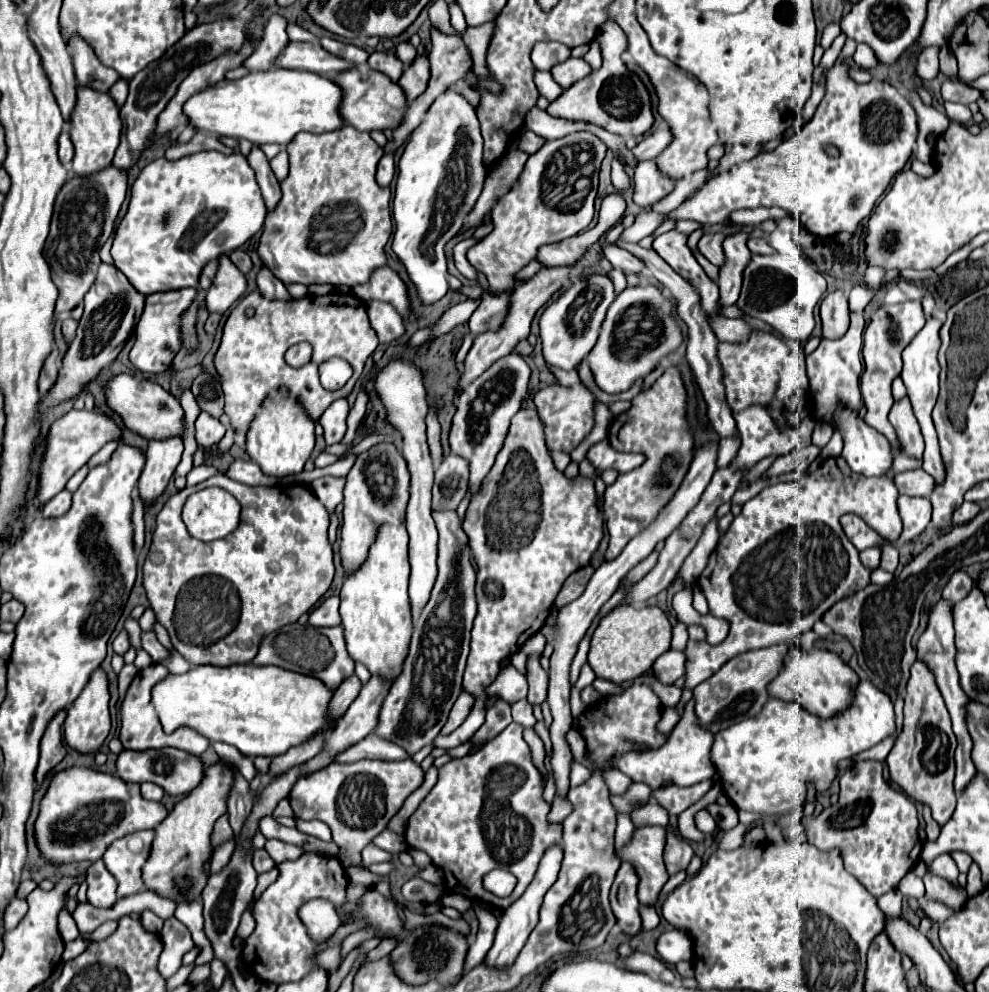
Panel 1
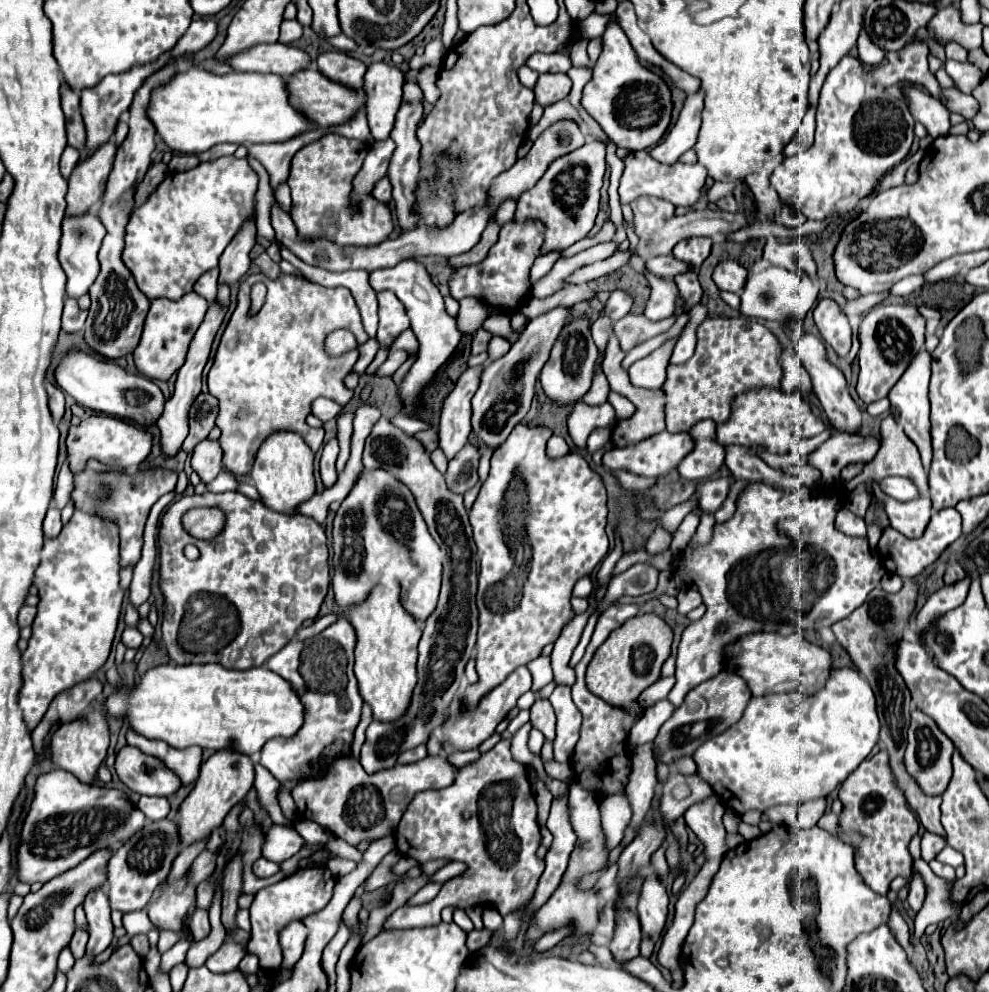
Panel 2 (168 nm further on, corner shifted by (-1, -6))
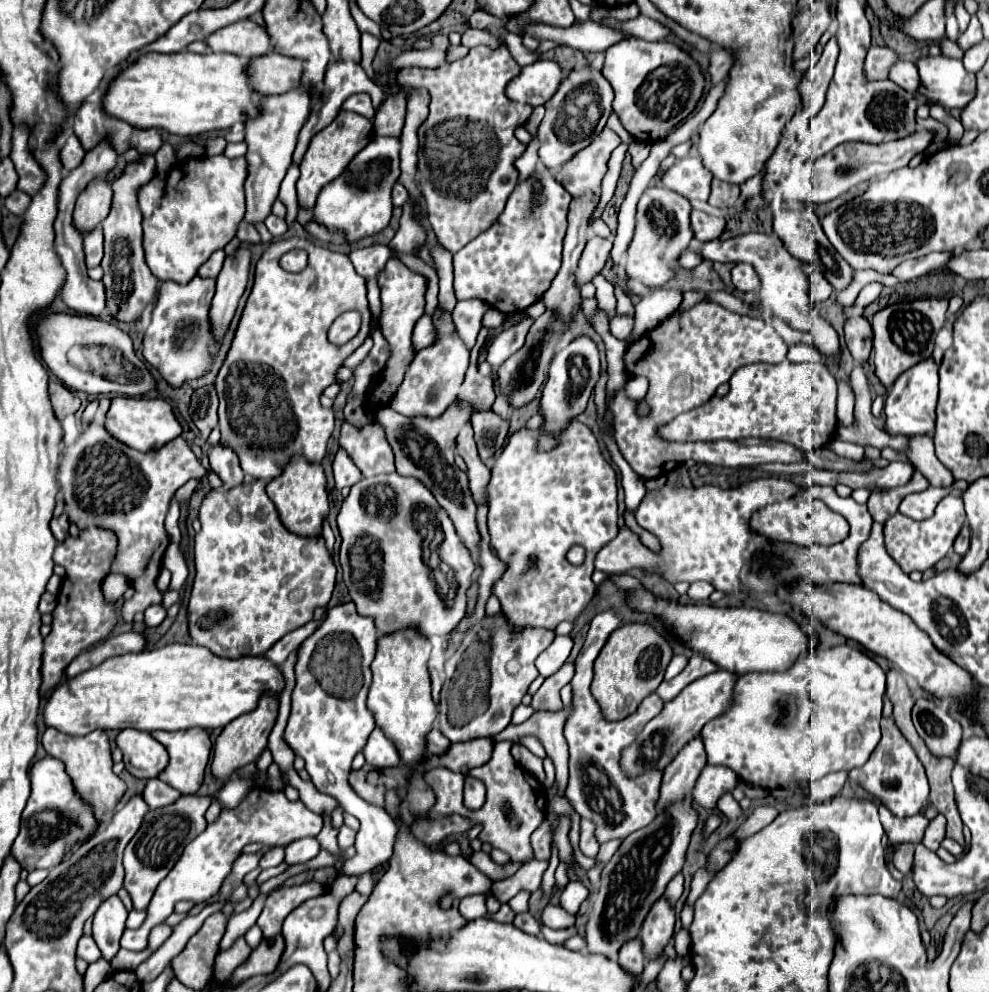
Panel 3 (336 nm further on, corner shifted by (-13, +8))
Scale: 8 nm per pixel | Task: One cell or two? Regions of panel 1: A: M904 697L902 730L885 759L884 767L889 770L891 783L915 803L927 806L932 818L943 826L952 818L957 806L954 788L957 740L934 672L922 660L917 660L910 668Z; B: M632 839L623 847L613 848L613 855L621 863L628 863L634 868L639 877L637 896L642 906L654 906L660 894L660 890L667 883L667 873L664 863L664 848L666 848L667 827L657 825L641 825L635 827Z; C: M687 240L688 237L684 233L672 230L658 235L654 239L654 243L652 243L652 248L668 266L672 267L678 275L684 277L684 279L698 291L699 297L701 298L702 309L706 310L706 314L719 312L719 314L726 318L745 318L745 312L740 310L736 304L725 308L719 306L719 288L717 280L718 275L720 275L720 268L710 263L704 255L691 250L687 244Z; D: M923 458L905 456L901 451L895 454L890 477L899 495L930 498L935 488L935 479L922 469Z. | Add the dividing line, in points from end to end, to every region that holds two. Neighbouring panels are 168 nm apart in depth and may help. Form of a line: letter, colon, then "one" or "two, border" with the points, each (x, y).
A: one
B: one
C: two, border (691, 250), (695, 260), (716, 282)
D: two, border (921, 468), (917, 467), (898, 471), (892, 477)

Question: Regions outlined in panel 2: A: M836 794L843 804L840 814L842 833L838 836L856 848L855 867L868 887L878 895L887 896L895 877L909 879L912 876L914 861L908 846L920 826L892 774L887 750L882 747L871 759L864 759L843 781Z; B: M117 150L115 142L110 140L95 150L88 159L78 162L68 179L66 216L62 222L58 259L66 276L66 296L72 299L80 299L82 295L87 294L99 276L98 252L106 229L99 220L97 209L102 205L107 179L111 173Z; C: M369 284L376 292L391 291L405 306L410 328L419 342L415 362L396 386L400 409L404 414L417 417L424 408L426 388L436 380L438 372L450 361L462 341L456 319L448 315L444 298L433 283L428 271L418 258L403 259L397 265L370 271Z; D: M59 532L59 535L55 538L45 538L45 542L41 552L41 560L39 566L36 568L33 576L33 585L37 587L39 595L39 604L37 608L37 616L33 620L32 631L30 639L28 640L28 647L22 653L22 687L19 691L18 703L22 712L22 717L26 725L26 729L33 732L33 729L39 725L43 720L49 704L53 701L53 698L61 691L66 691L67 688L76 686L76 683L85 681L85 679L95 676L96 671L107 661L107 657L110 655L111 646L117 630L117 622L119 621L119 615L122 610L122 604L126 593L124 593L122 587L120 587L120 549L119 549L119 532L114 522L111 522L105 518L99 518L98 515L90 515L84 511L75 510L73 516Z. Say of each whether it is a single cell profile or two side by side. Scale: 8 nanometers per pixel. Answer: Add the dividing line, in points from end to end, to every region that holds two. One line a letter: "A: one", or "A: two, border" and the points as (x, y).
A: one
B: two, border (96, 210), (91, 209), (78, 216), (66, 216)
C: one
D: one

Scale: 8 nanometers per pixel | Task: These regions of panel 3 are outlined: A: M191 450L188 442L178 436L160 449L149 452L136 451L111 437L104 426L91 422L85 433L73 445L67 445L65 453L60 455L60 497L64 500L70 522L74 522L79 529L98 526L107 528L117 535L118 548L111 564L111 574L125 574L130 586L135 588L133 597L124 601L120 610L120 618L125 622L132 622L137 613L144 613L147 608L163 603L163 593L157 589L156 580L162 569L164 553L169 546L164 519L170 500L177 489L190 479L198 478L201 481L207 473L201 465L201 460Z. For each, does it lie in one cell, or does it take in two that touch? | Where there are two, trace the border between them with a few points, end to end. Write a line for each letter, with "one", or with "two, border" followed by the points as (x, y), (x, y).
A: one

